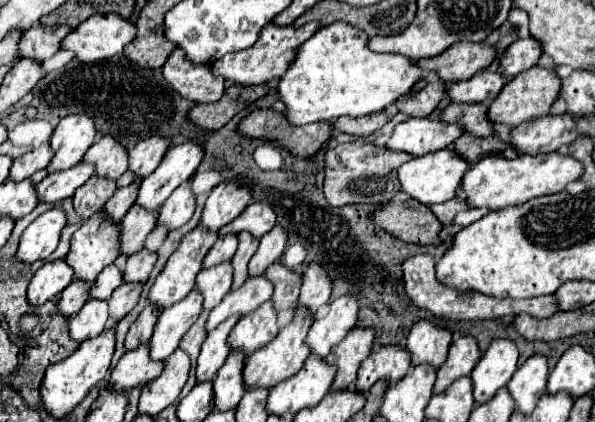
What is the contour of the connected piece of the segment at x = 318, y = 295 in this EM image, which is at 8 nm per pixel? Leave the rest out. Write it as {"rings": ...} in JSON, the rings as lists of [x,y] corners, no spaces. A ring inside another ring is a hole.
{"rings":[[[311,263],[303,273],[303,285],[297,307],[307,309],[315,317],[317,309],[329,301],[329,295],[331,295],[331,279],[323,271],[323,267],[319,267],[319,263]]]}

